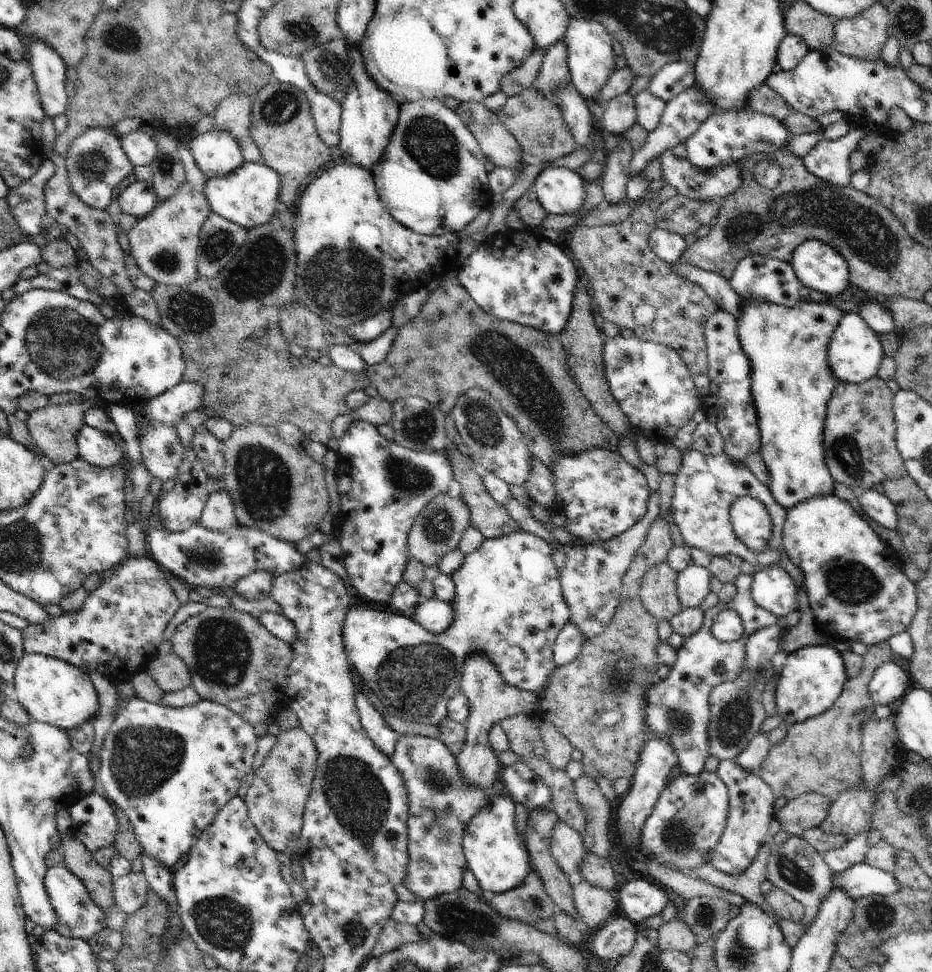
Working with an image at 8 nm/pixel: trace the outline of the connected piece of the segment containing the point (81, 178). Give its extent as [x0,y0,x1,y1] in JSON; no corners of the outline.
[65,127,134,211]

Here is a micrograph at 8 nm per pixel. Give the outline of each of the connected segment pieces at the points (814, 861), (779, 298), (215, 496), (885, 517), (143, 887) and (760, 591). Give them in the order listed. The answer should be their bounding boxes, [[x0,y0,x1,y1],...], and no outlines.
[[766,836,834,927],[729,255,801,307],[199,489,238,532],[858,489,897,528],[114,871,150,914],[751,566,799,622]]

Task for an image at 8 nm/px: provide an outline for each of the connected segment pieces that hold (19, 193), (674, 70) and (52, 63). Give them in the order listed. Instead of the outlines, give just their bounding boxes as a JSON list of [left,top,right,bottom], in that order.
[[6,158,55,236],[647,61,694,103],[27,40,68,119]]

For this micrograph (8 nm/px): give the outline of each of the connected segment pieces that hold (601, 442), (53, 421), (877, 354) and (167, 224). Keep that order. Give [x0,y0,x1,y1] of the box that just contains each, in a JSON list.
[[366,279,620,468],[26,398,104,466],[827,313,884,384],[127,144,212,287]]

